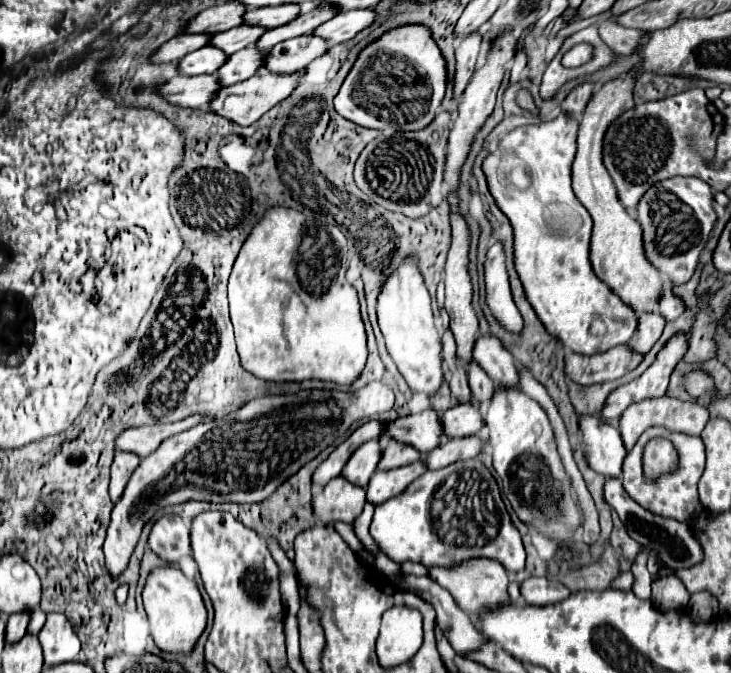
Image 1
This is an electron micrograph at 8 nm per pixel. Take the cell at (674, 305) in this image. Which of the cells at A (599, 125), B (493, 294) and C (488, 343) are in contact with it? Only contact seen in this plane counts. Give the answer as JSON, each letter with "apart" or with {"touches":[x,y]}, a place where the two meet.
{"A":{"touches":[660,293]},"B":"apart","C":"apart"}

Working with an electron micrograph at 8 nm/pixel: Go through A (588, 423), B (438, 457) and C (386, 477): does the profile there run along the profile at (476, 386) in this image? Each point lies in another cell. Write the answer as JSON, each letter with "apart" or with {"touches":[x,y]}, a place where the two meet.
{"A":"apart","B":"apart","C":"apart"}

